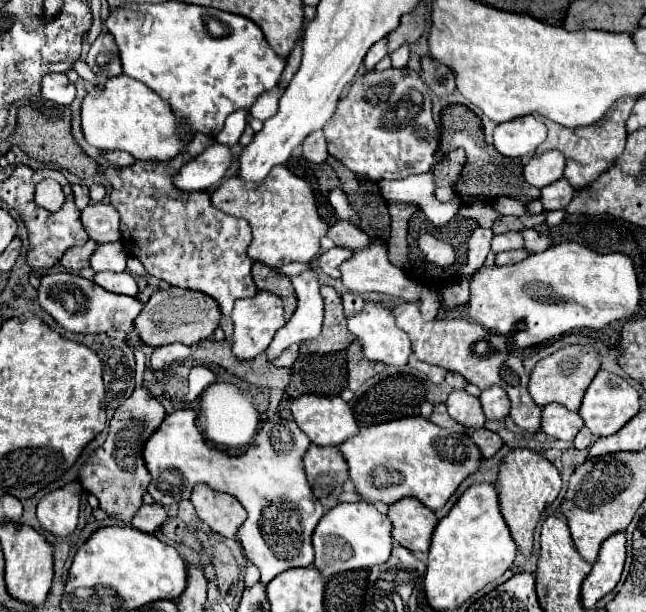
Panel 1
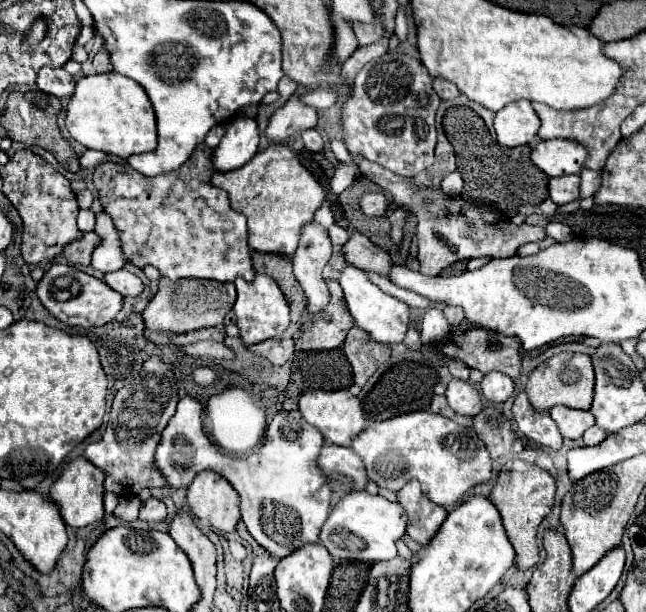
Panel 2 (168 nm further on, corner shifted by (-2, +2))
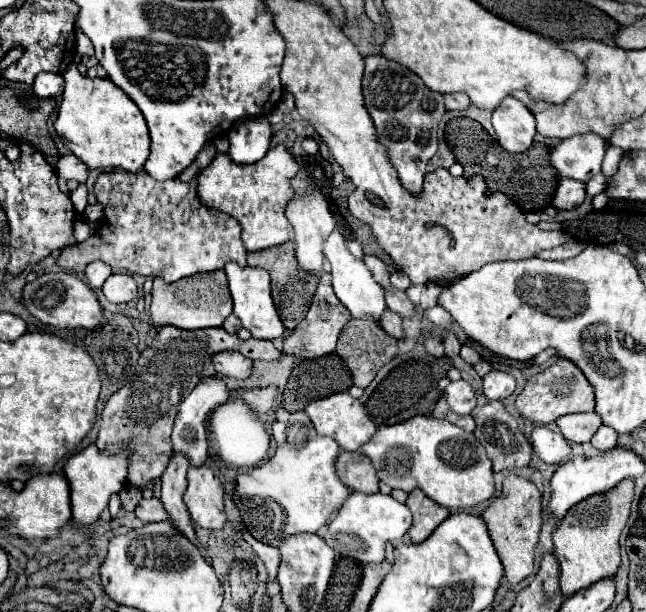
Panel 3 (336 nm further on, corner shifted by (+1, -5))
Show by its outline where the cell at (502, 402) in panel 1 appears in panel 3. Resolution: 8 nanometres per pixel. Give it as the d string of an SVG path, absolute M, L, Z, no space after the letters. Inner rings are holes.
M491 370L483 376L483 392L487 400L505 400L515 390L515 378L503 370Z

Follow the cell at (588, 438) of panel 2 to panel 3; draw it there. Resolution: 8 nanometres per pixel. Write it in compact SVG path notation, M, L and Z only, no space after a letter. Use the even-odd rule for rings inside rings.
M601 426L597 434L591 438L591 444L599 450L611 450L617 446L617 432L609 426Z

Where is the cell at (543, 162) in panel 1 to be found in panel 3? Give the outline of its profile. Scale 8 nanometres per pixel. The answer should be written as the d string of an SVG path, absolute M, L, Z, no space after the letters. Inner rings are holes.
M593 132L577 134L553 146L549 160L559 176L589 182L595 174L601 172L605 148L607 140L603 140L603 136Z

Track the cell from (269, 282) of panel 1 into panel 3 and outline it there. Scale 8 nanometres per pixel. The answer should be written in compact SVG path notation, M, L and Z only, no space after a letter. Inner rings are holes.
M275 246L275 248L265 248L259 252L249 252L247 254L247 264L249 266L259 266L269 270L271 274L271 288L273 288L273 302L275 308L285 324L287 330L293 330L307 314L307 308L311 304L311 298L317 290L317 282L319 282L319 274L311 274L307 270L303 270L297 264L295 258L295 246Z

